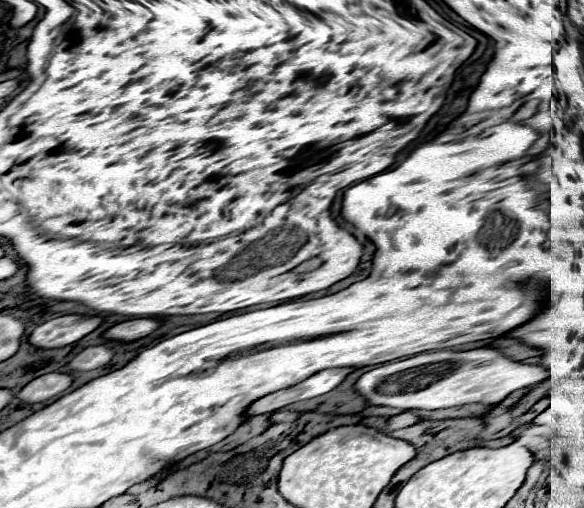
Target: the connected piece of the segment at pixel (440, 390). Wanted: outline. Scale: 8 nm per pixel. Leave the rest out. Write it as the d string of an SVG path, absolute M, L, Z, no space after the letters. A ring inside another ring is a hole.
M481 347L473 351L427 351L409 359L383 363L363 373L355 391L367 399L369 405L387 405L399 409L443 409L467 403L501 403L519 387L541 383L549 377L543 365L529 365L501 355L497 349Z

